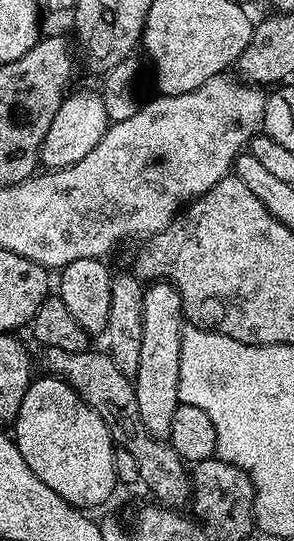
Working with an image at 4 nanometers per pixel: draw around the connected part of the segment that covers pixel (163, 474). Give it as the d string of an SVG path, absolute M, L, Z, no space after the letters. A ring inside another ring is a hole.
M43 347L43 363L52 376L64 379L74 391L82 397L86 404L103 421L109 429L111 440L122 450L132 454L137 462L139 480L158 499L162 506L181 509L193 495L193 484L190 472L170 442L152 437L142 422L138 410L137 395L134 382L113 363L108 352L88 349L81 353L69 353L65 349Z

